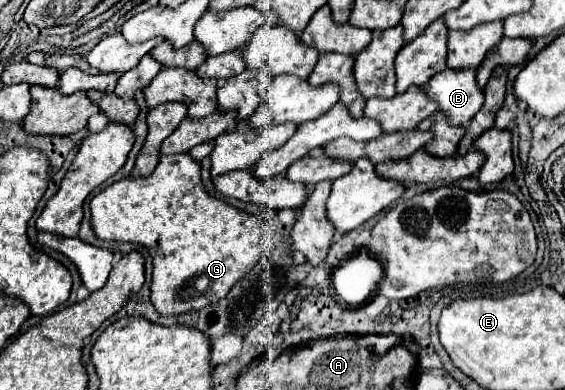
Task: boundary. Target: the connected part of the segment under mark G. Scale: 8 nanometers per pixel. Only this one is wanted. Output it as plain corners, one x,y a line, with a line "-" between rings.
187,153
161,155
159,165
149,177
125,177
109,185
91,199
89,211
91,227
97,239
139,243
149,249
155,273
151,283
151,303
161,317
181,315
221,301
231,287
257,263
261,255
259,239
267,231
263,219
237,211
235,207
209,197
201,185
201,165

